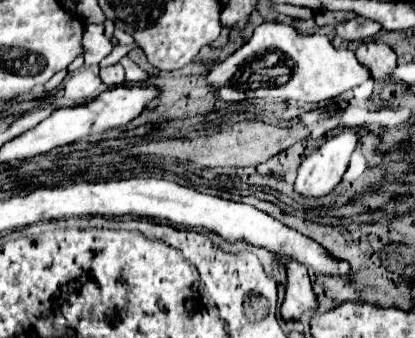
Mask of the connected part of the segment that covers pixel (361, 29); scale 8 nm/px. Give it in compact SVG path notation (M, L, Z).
M355 17L355 19L349 19L345 23L339 23L337 35L345 41L363 41L363 39L377 35L381 29L383 27L377 21L371 21L365 17Z

